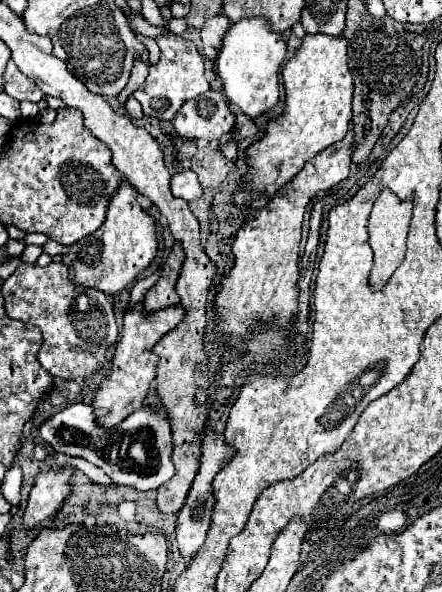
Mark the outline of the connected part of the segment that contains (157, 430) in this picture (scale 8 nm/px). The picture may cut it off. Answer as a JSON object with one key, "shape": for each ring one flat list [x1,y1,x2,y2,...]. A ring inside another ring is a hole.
{"shape":[[69,404,57,414,49,416,39,426,39,436,55,450,67,456,81,456,91,464,99,466,105,474,113,478,117,484,127,484,137,490,155,490,165,480,175,474,175,468,169,460,171,454,171,432,169,422,163,410,141,408,127,416,121,422,121,440,115,438,115,430,105,430,97,426,95,412,89,404],[111,442,111,446,109,446]]}

